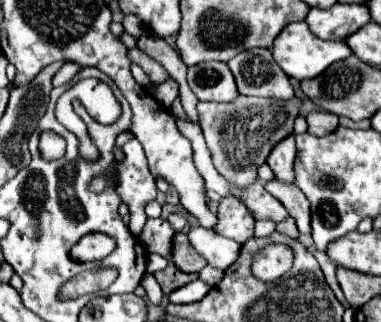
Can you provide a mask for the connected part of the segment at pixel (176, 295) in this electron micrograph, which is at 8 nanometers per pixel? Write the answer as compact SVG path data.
M198 278L198 280L174 290L170 294L170 302L174 302L174 304L192 304L192 302L202 300L208 292L210 292L210 286Z

